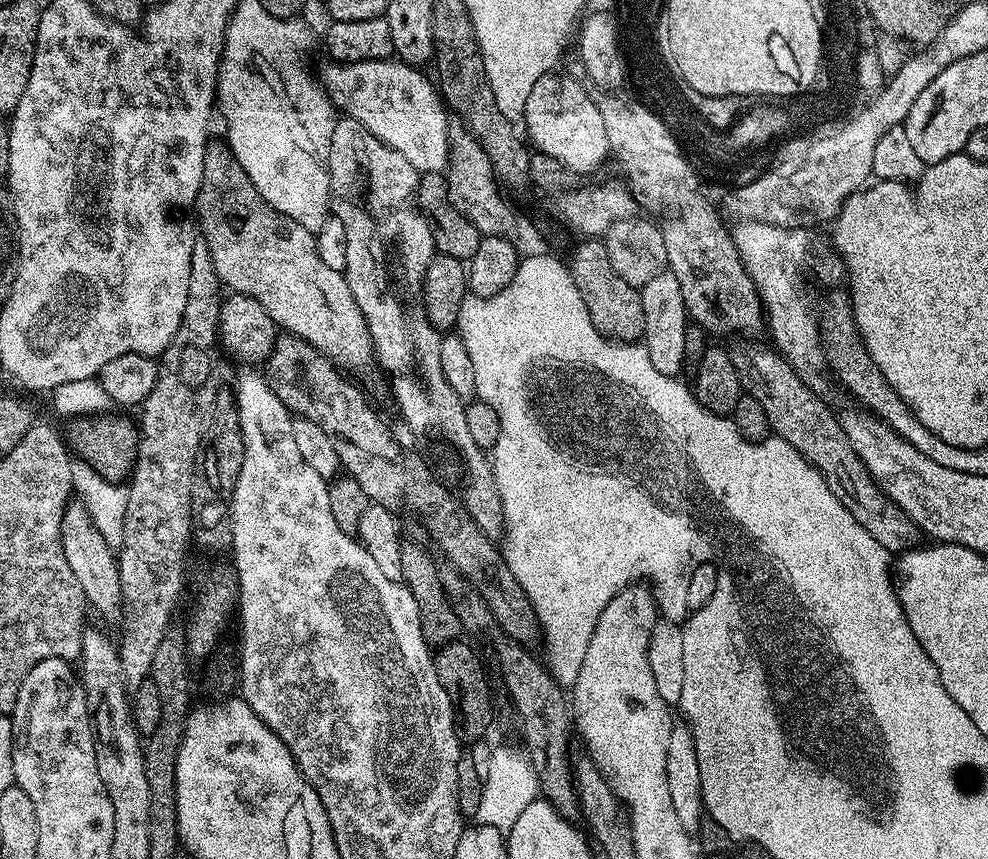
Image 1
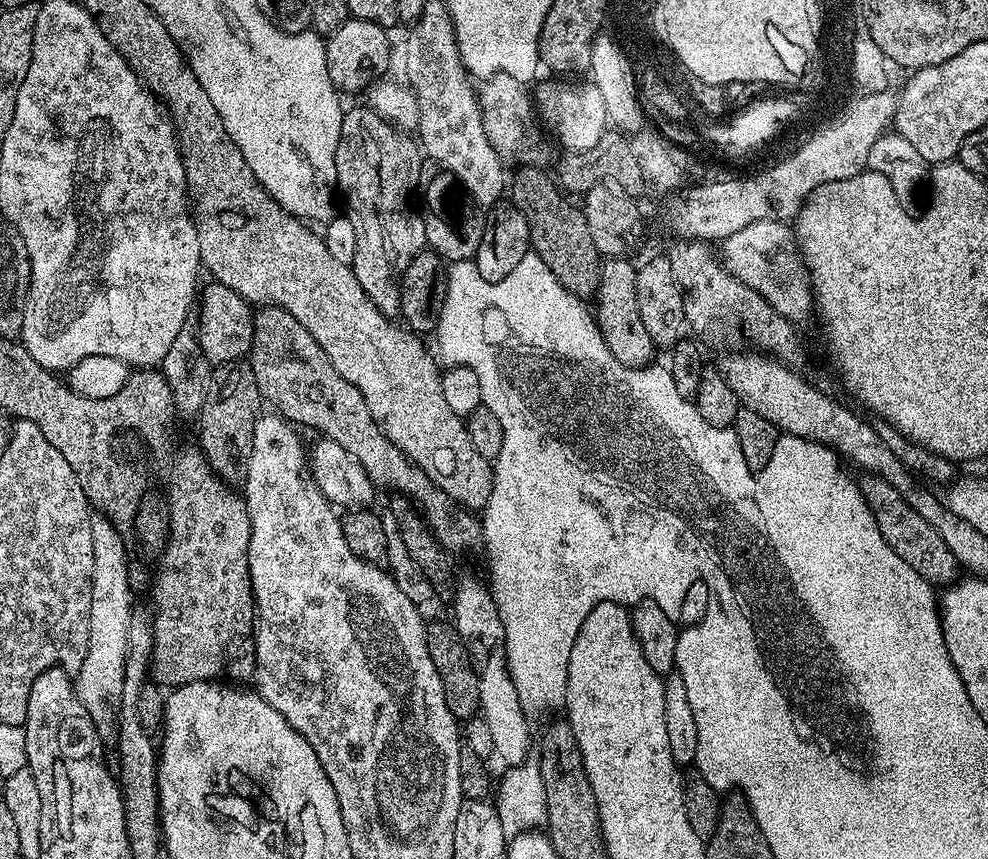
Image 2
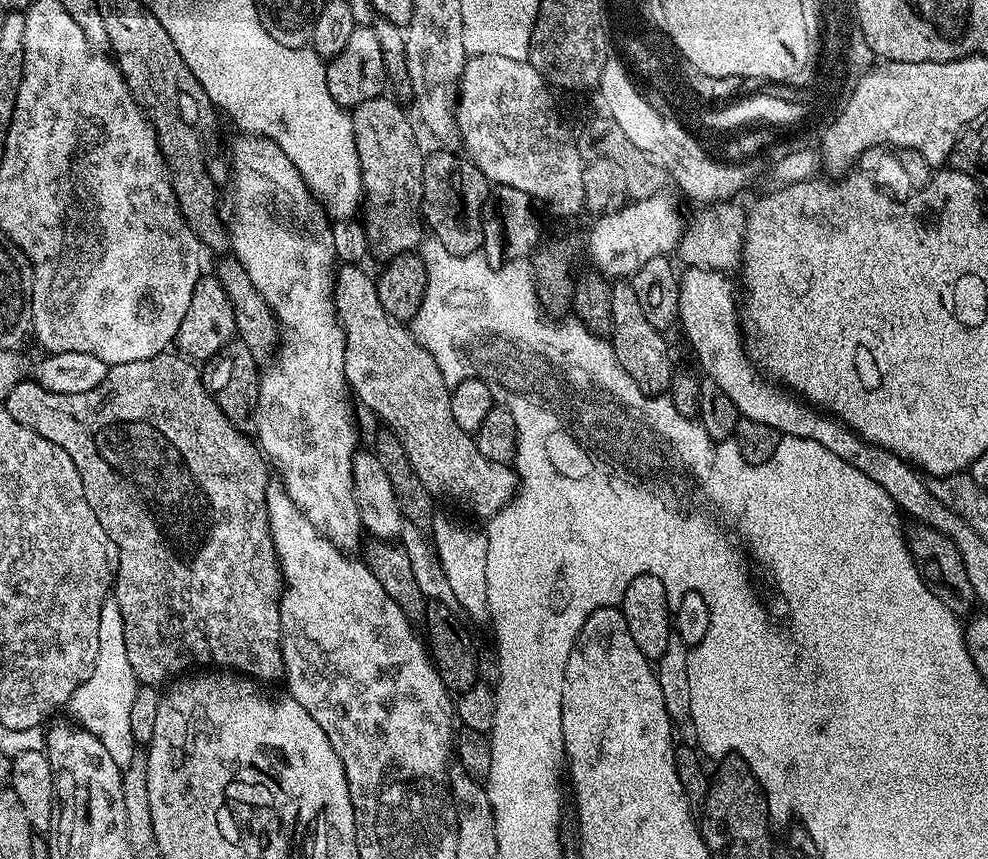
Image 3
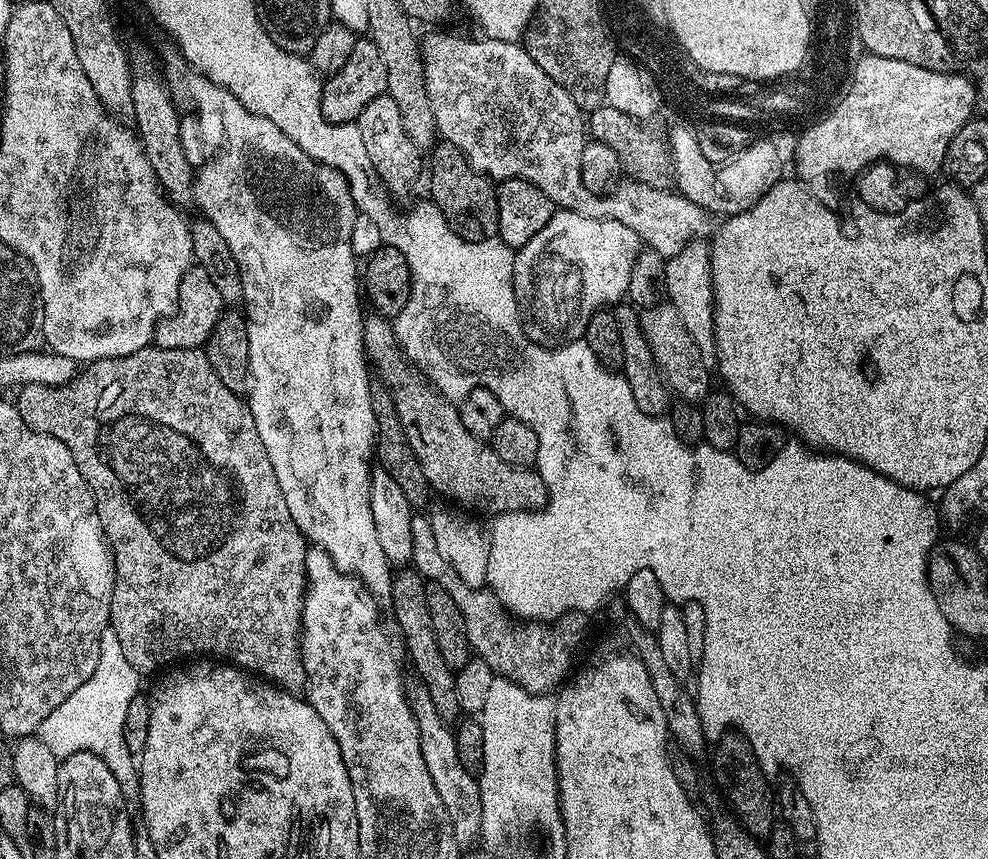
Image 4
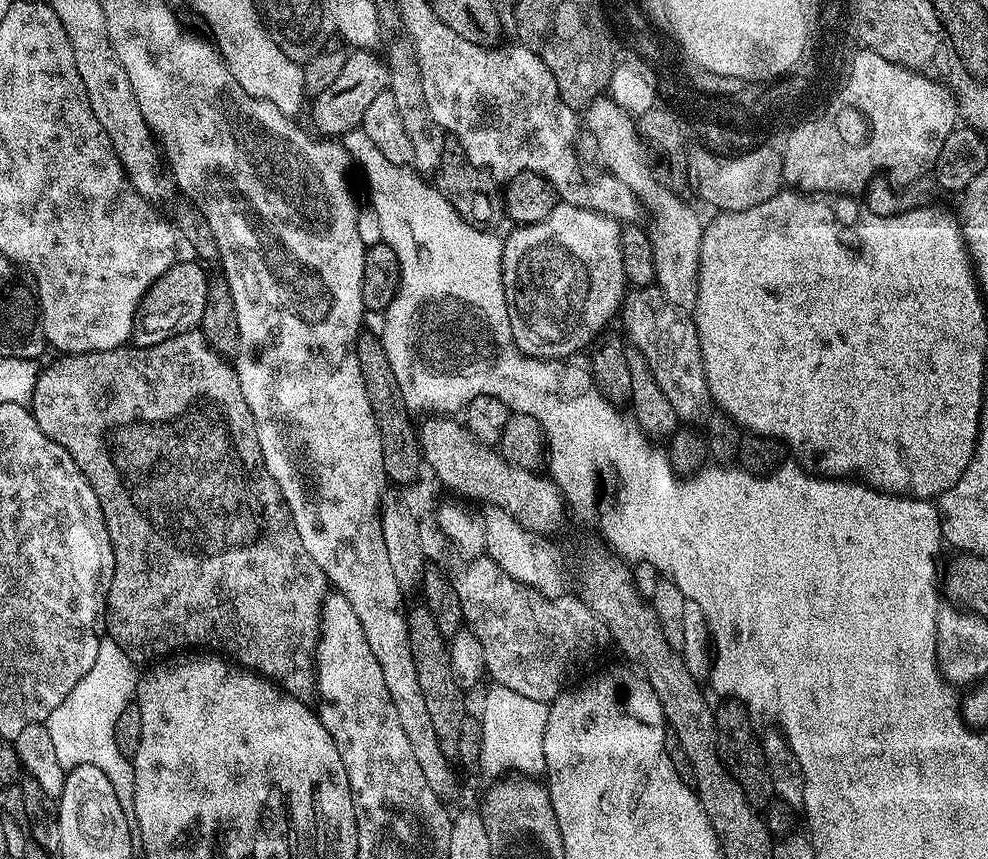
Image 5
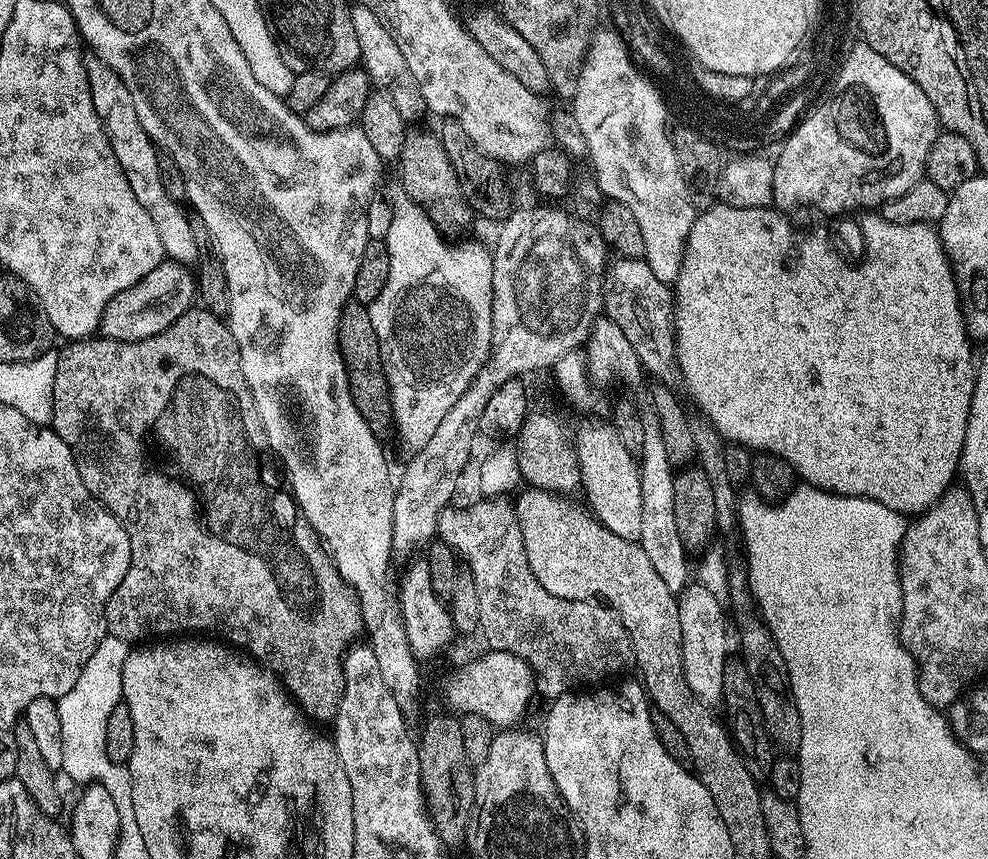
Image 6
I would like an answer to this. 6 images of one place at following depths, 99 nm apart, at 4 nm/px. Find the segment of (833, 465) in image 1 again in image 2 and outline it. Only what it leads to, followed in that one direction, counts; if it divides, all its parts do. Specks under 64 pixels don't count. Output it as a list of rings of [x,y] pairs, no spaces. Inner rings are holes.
[[[864,474],[859,477],[858,483],[860,493],[870,506],[874,522],[878,522],[878,530],[882,530],[882,538],[886,538],[890,550],[894,550],[894,554],[898,554],[906,566],[918,570],[921,578],[929,584],[947,586],[953,583],[958,576],[958,565],[954,554],[950,554],[950,546],[942,542],[942,534],[938,534],[938,530],[934,530],[934,526],[930,526],[930,522],[926,522],[918,510],[911,508],[907,495],[880,476]]]

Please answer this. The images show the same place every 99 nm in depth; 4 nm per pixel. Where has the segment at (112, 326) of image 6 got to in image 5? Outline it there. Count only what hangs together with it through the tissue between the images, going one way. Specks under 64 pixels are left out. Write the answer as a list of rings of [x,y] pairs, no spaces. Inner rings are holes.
[[[181,259],[172,265],[162,278],[150,286],[150,290],[136,307],[136,317],[132,322],[131,343],[137,348],[154,346],[180,332],[191,332],[197,327],[207,304],[209,273],[204,273],[195,259]]]

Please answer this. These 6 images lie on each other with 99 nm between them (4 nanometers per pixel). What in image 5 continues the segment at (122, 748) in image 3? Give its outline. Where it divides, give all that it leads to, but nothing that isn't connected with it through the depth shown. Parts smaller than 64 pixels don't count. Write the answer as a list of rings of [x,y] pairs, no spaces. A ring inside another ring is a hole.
[[[110,638],[101,639],[98,646],[98,658],[90,666],[90,674],[66,694],[62,706],[58,706],[48,715],[47,725],[50,739],[54,742],[54,751],[58,753],[58,762],[65,770],[82,766],[98,766],[106,778],[115,784],[116,791],[128,794],[132,791],[132,762],[118,750],[114,742],[114,726],[118,726],[118,714],[133,703],[138,679],[137,665],[128,657],[126,650]]]

